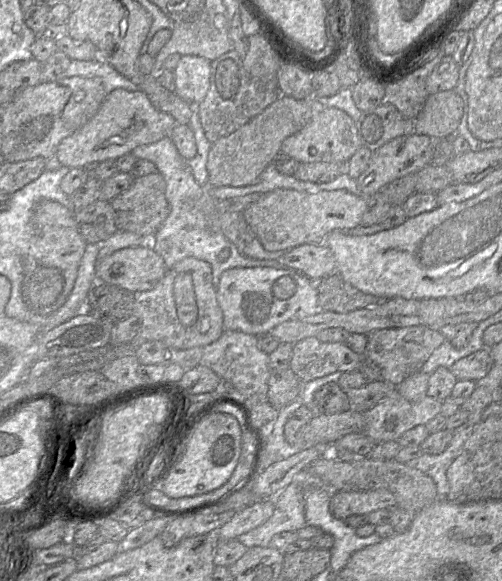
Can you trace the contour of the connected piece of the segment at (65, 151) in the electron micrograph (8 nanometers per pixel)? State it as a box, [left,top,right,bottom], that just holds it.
[55,89,176,169]

